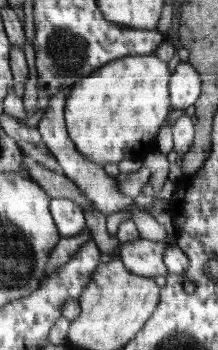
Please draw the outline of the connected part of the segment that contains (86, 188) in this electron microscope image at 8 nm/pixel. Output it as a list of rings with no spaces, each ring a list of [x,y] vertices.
[[[60,89],[58,93],[54,93],[50,98],[50,103],[42,111],[43,115],[37,124],[40,131],[43,144],[50,150],[50,153],[56,157],[56,161],[61,168],[61,172],[68,177],[78,188],[94,203],[98,211],[105,215],[127,208],[129,204],[134,202],[134,198],[124,196],[116,184],[114,177],[109,176],[104,171],[104,167],[92,160],[88,160],[84,154],[77,152],[74,147],[73,140],[69,137],[68,127],[65,125],[65,104],[69,95],[68,89]]]

